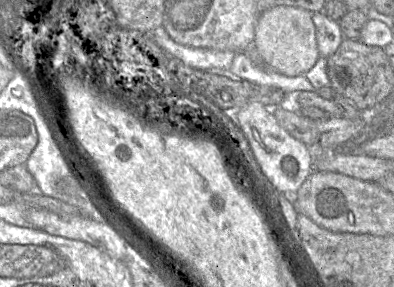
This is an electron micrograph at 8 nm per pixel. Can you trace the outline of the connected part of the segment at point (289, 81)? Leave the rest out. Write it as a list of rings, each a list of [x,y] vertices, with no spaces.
[[[245,52],[236,53],[230,70],[243,80],[274,86],[286,92],[317,91],[305,75],[290,77],[279,74],[268,67],[256,65]]]

